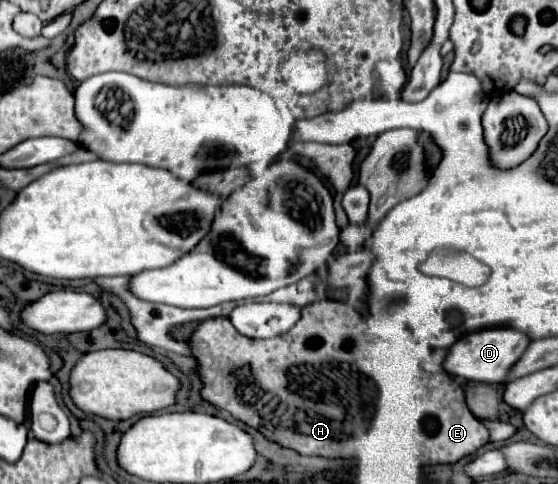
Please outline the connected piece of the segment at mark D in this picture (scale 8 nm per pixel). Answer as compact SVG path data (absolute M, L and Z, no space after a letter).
M493 327L493 329L481 329L467 333L461 337L449 351L443 369L451 375L465 377L471 381L483 381L483 383L505 383L511 367L517 363L517 359L523 355L523 351L529 347L529 337L517 329L509 327Z

